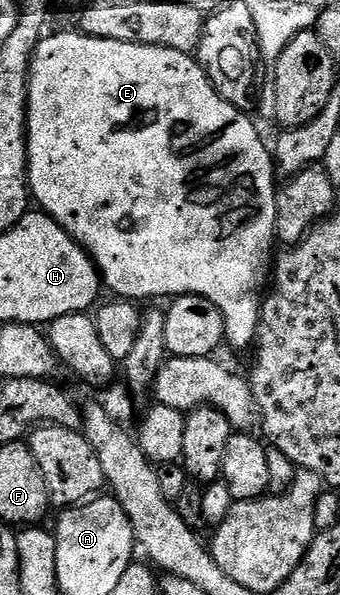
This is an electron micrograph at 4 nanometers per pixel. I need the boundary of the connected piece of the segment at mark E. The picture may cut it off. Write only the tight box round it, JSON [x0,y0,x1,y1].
[26,30,278,349]

